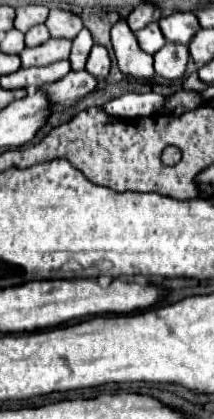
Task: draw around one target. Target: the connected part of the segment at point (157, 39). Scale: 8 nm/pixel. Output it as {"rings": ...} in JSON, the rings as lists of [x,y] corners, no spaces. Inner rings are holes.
{"rings":[[[149,23],[145,29],[137,31],[135,35],[137,35],[139,47],[143,51],[147,51],[149,55],[155,55],[159,51],[159,47],[165,45],[165,37],[163,37],[163,33],[161,33],[161,29],[159,29],[157,23]]]}

